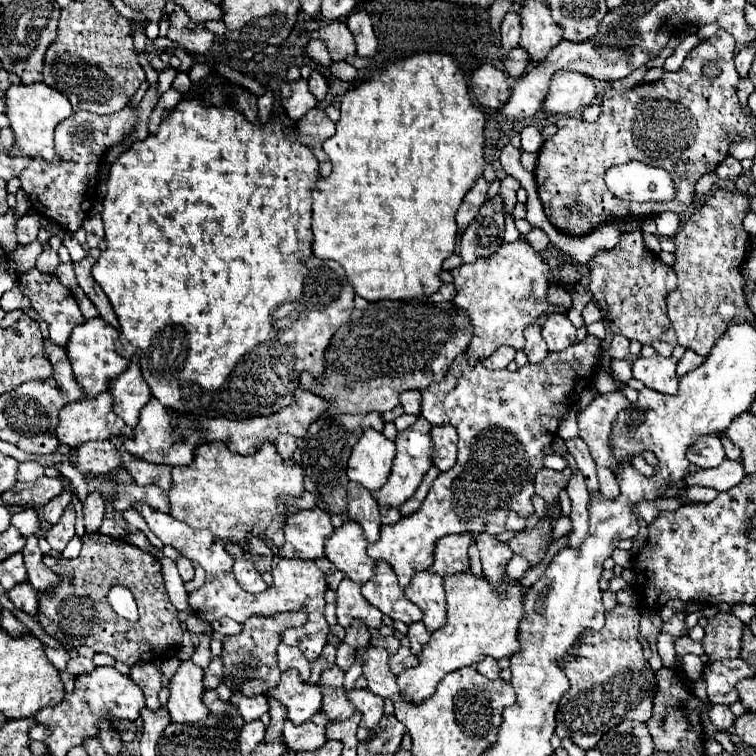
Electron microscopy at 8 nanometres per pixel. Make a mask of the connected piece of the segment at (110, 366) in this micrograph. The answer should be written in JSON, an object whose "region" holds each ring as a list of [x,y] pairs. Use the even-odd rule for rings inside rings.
{"region":[[[100,317],[74,327],[70,341],[66,345],[66,353],[68,353],[70,365],[72,365],[74,377],[80,383],[80,387],[84,389],[84,397],[96,397],[98,393],[106,391],[108,379],[114,375],[120,375],[128,367],[128,361],[124,357],[120,357],[114,349],[116,339],[118,339],[118,331],[112,325],[108,325],[106,321],[102,321]]]}

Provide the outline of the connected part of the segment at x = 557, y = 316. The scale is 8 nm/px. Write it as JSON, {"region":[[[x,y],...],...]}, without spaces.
{"region":[[[552,313],[542,325],[542,337],[548,343],[548,351],[564,351],[576,339],[576,327],[564,313]]]}

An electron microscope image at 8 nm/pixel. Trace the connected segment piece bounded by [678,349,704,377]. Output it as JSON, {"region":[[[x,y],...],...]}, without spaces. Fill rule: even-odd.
{"region":[[[688,349],[688,351],[684,353],[684,357],[680,359],[680,363],[678,363],[678,377],[682,377],[684,373],[696,369],[696,367],[702,365],[702,363],[704,363],[704,357],[700,357],[700,355],[696,355],[694,351]]]}

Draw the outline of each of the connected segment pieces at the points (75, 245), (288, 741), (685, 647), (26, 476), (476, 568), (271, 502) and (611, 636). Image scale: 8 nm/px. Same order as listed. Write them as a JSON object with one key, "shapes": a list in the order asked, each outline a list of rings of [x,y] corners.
{"shapes":[[[[66,233],[66,237],[64,237],[64,241],[62,241],[62,243],[68,247],[72,261],[80,261],[80,259],[84,259],[84,257],[86,257],[86,251],[84,251],[84,249],[82,249],[82,245],[74,239],[74,235],[72,235],[72,233]]],[[[316,713],[312,719],[300,725],[294,725],[286,719],[282,729],[282,741],[290,751],[314,751],[326,743],[326,725],[328,719],[324,713]]],[[[678,637],[678,639],[674,639],[674,649],[676,649],[676,653],[678,653],[680,657],[686,655],[686,653],[694,653],[694,655],[702,655],[702,653],[704,653],[702,643],[692,641],[690,637]]],[[[26,461],[18,465],[18,481],[20,483],[34,483],[34,479],[44,475],[44,467],[36,461]]],[[[475,541],[470,545],[468,555],[470,558],[470,571],[476,576],[481,576],[482,567],[480,563],[480,554],[476,553],[476,542]]],[[[200,443],[194,449],[194,461],[186,467],[174,467],[172,469],[172,487],[168,491],[170,499],[170,515],[178,521],[188,523],[194,529],[210,529],[218,539],[224,543],[230,541],[230,529],[236,527],[248,527],[252,529],[252,535],[268,535],[276,547],[282,545],[284,539],[284,525],[286,525],[286,507],[278,501],[280,495],[292,495],[298,497],[304,493],[304,473],[302,467],[290,461],[282,461],[274,443],[264,443],[260,451],[254,455],[238,455],[232,453],[226,443]]],[[[616,605],[614,609],[606,611],[606,625],[602,631],[594,632],[586,630],[581,636],[578,647],[574,647],[572,655],[562,659],[558,665],[562,665],[562,671],[570,679],[570,689],[560,699],[558,711],[556,711],[556,735],[560,739],[568,737],[572,739],[580,749],[594,749],[600,737],[616,727],[618,723],[626,719],[642,721],[646,723],[652,717],[652,699],[654,699],[654,687],[656,677],[650,671],[648,659],[644,657],[642,645],[638,643],[638,623],[640,623],[640,611],[636,607],[628,605]]]]}

